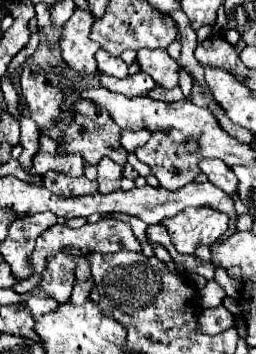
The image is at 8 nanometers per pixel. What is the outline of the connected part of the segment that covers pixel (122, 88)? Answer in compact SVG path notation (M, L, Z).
M99 72L99 84L103 88L107 88L111 92L119 92L127 98L143 96L143 94L147 94L147 90L157 88L157 82L153 82L153 78L149 78L149 74L145 74L145 72L137 72L133 76L125 76L125 78L115 78L115 76Z

